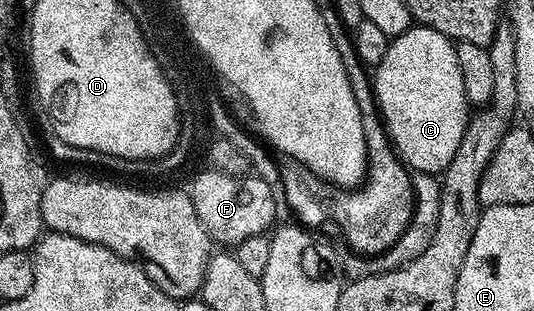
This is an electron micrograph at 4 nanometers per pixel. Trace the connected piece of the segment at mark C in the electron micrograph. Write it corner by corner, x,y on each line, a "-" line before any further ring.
411,25
405,33
397,35
395,39
390,40
388,53
384,53
384,61
373,68
372,82
374,85
374,98
378,100
378,110
382,117
382,122
386,125
386,133
390,137
391,143
394,144
394,150
398,152
403,163
406,164
410,171
423,171
435,177
441,176
446,166
456,157
456,149
460,149
460,141
466,136
466,125
468,122
468,104
464,97
464,77
460,77
460,61
456,61
456,46
444,33
440,33
431,27
421,25

